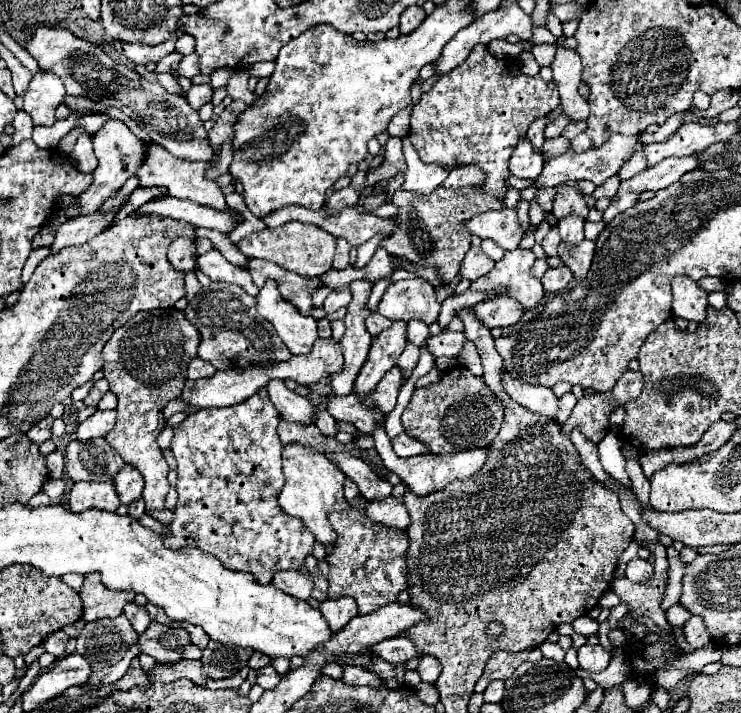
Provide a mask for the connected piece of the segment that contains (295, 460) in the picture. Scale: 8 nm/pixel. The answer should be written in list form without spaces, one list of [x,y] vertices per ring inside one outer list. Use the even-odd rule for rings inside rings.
[[[286,445],[282,451],[282,467],[284,467],[284,477],[286,483],[278,495],[280,507],[294,517],[300,517],[304,525],[312,531],[318,543],[334,545],[336,541],[336,531],[328,523],[328,511],[340,511],[348,509],[348,501],[342,495],[342,483],[344,483],[344,473],[336,469],[336,465],[322,457],[320,453],[312,453],[304,445]]]

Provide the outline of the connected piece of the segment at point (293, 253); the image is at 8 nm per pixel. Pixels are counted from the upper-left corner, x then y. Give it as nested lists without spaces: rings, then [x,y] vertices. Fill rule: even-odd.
[[[288,221],[280,225],[278,229],[264,229],[264,231],[252,233],[244,237],[242,241],[238,241],[236,245],[248,259],[272,261],[284,267],[286,271],[294,271],[306,279],[312,279],[332,269],[336,239],[324,229],[318,229],[318,225],[304,225],[300,221]]]

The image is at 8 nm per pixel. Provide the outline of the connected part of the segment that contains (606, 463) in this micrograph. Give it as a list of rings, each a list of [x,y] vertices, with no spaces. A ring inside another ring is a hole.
[[[610,431],[606,434],[604,439],[598,443],[598,457],[602,467],[612,473],[612,477],[618,477],[618,481],[630,485],[628,473],[624,469],[624,455],[622,455],[622,443],[620,435],[615,431]]]

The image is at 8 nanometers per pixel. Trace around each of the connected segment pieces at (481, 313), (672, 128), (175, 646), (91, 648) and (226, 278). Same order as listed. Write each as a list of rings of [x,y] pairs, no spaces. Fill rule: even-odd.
[[[494,297],[488,301],[476,303],[470,309],[472,309],[472,313],[476,313],[476,319],[480,323],[488,325],[488,329],[512,327],[524,315],[522,307],[512,297]]]
[[[674,113],[656,133],[642,133],[640,135],[640,139],[642,139],[642,143],[662,143],[662,141],[666,141],[666,139],[670,139],[678,129],[680,129],[680,125],[684,123],[684,117],[686,113]]]
[[[150,623],[150,627],[138,637],[140,651],[154,657],[158,663],[176,663],[182,659],[184,647],[190,645],[190,633],[184,627],[168,627]]]
[[[124,615],[116,619],[100,619],[84,625],[76,651],[90,661],[94,671],[98,671],[118,663],[128,647],[136,643],[136,637],[136,631]]]
[[[210,249],[204,255],[198,255],[196,269],[202,271],[204,275],[208,275],[212,281],[234,283],[234,285],[240,285],[244,291],[248,291],[248,295],[252,295],[252,297],[258,295],[258,287],[254,285],[248,269],[228,263],[216,249]]]

